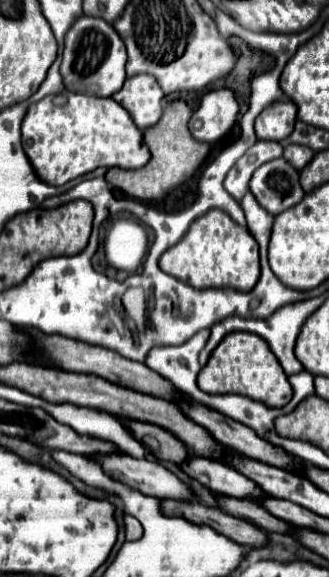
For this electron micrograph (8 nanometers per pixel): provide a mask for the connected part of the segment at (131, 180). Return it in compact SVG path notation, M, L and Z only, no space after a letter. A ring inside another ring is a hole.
M184 100L170 102L162 114L162 120L156 126L144 130L144 140L148 142L148 148L152 154L150 162L138 170L110 168L106 172L106 180L136 200L160 200L168 190L186 182L200 168L200 164L206 160L210 152L210 144L198 142L192 138L188 130L190 116L192 116L192 110Z

